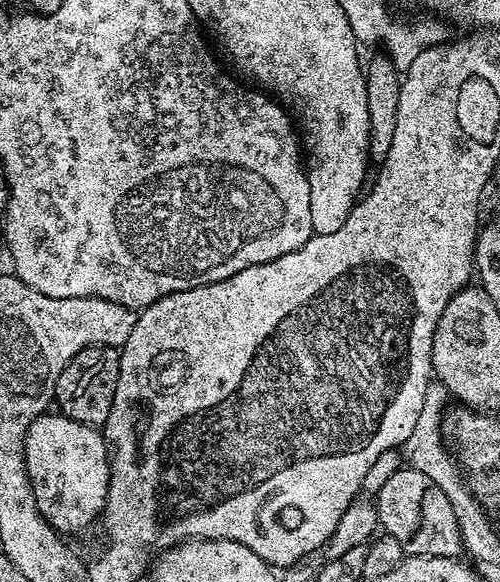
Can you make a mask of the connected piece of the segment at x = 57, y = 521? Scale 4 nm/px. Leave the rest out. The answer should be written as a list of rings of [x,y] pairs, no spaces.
[[[60,412],[40,414],[25,437],[25,470],[29,474],[43,516],[62,535],[77,534],[87,529],[100,514],[102,517],[109,501],[111,450],[104,433],[98,427],[90,426],[88,422],[77,422]]]

